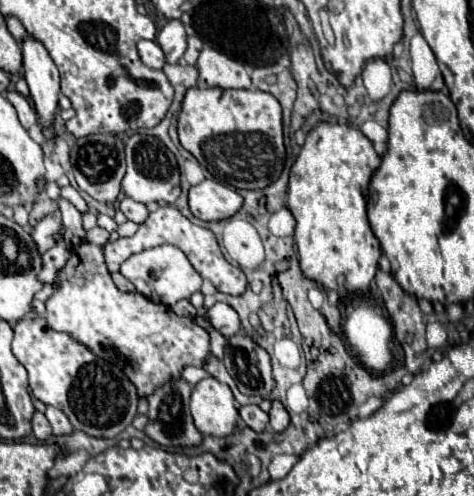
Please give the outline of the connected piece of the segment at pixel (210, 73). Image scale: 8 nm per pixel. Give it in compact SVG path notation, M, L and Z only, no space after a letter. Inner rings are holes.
M205 47L199 55L199 85L217 89L251 89L247 69L225 53Z

